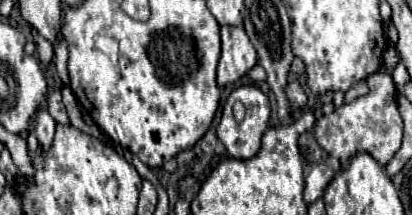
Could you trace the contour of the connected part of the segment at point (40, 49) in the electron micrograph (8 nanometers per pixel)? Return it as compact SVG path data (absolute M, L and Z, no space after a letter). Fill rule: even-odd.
M32 28L31 33L33 35L34 41L36 42L37 54L40 62L45 66L49 65L52 60L51 57L54 53L52 44L40 36L34 28Z

